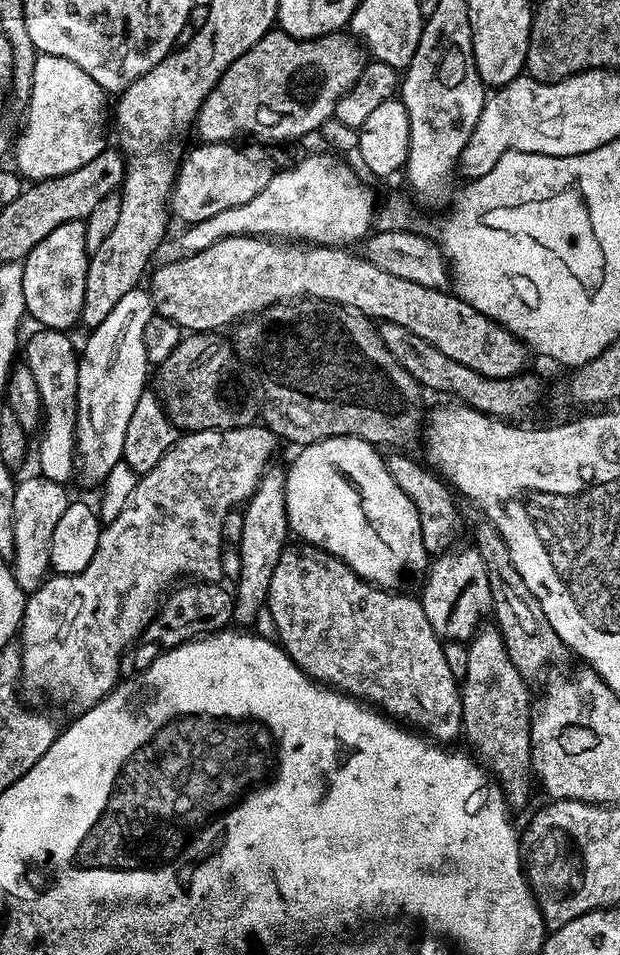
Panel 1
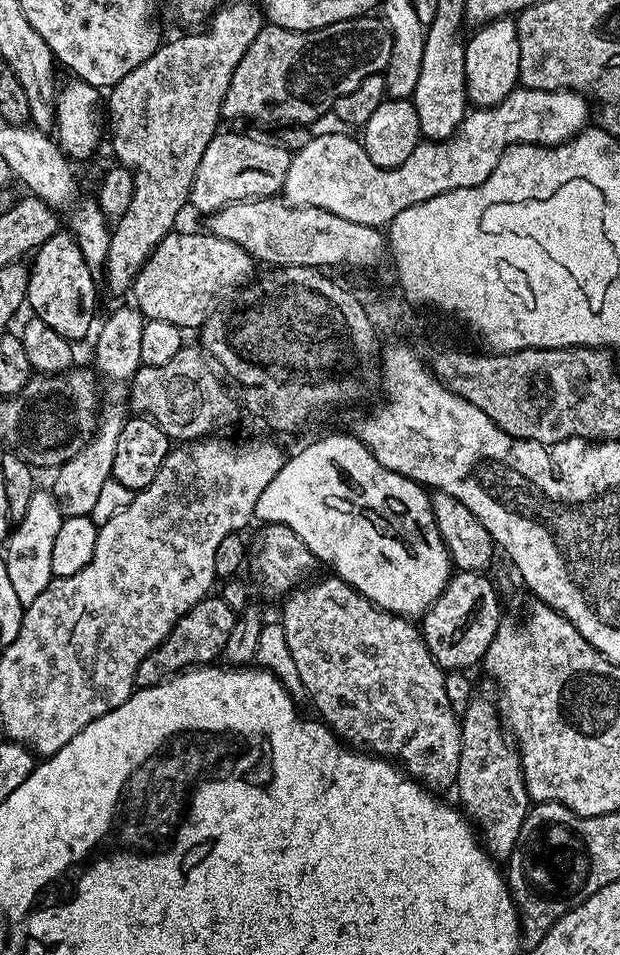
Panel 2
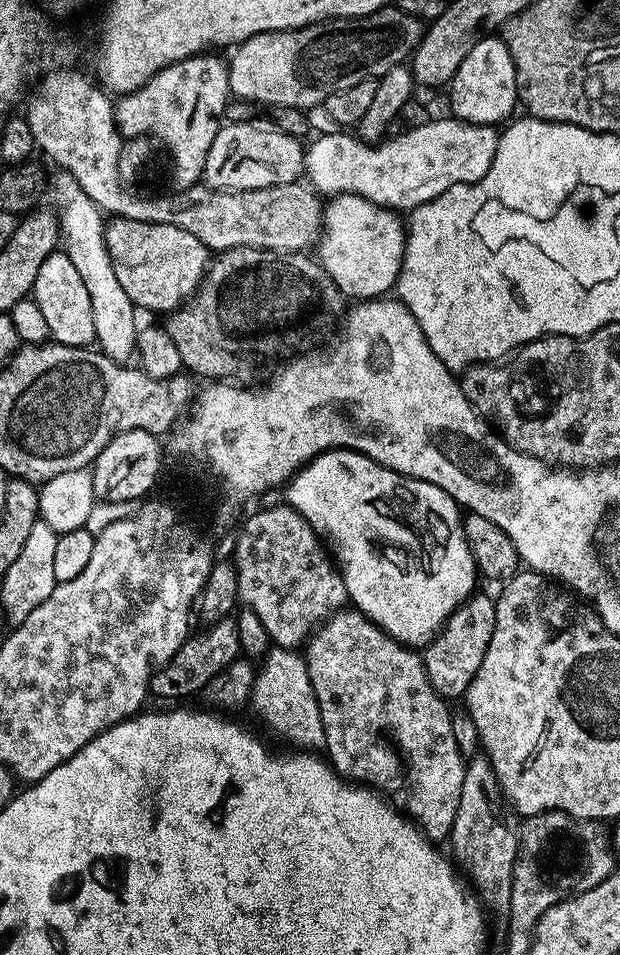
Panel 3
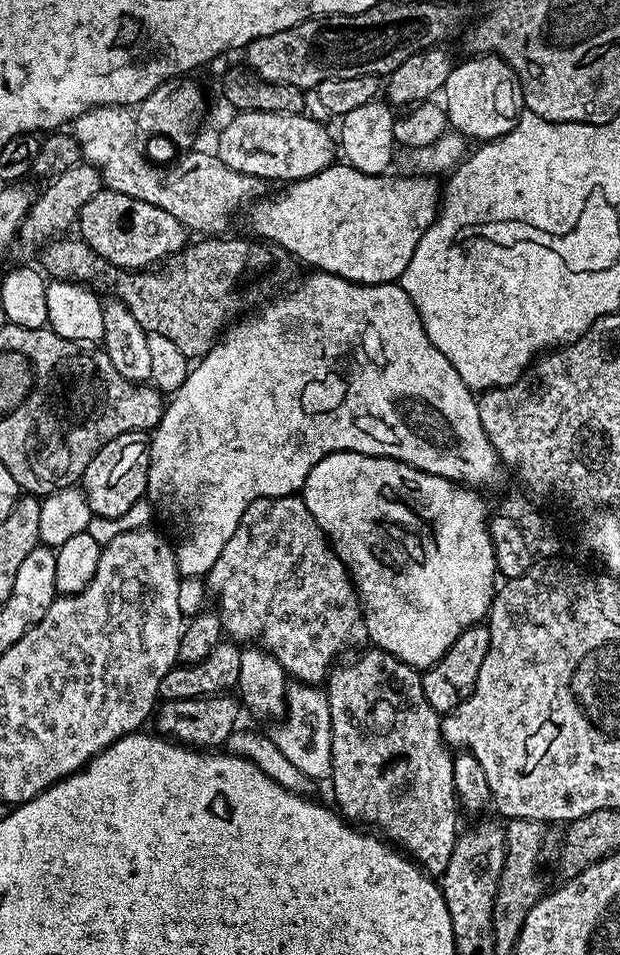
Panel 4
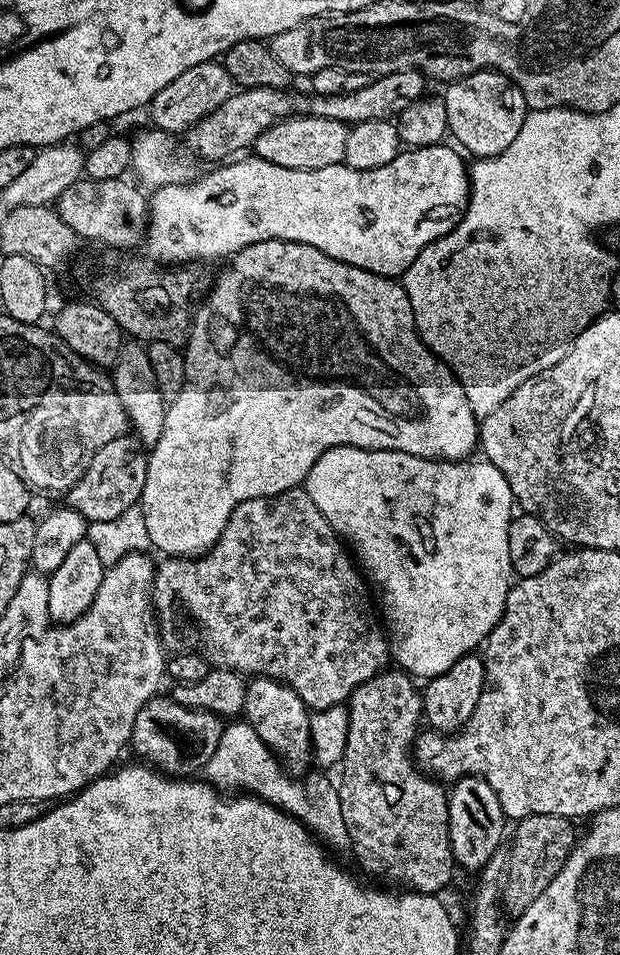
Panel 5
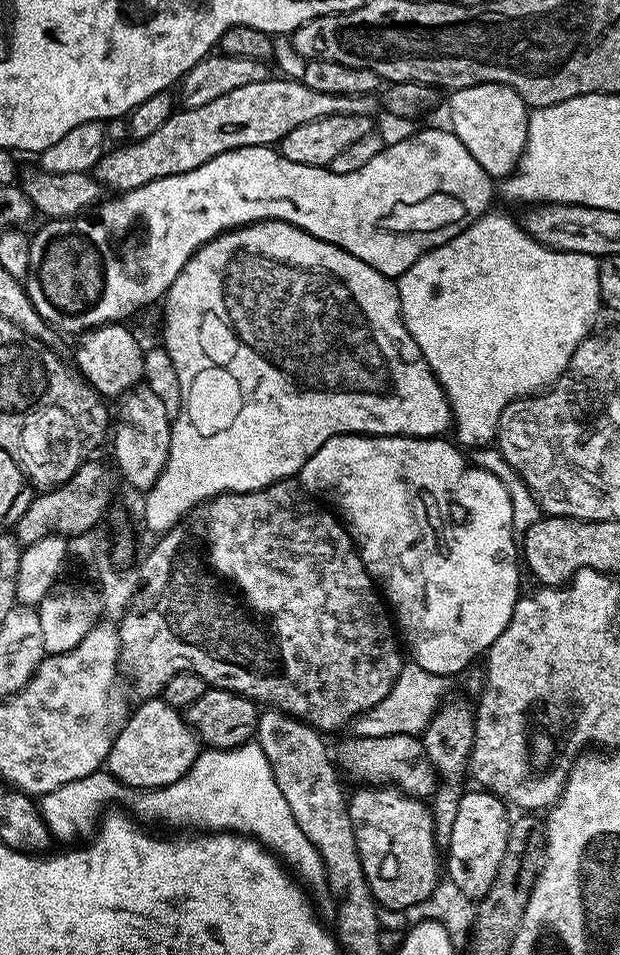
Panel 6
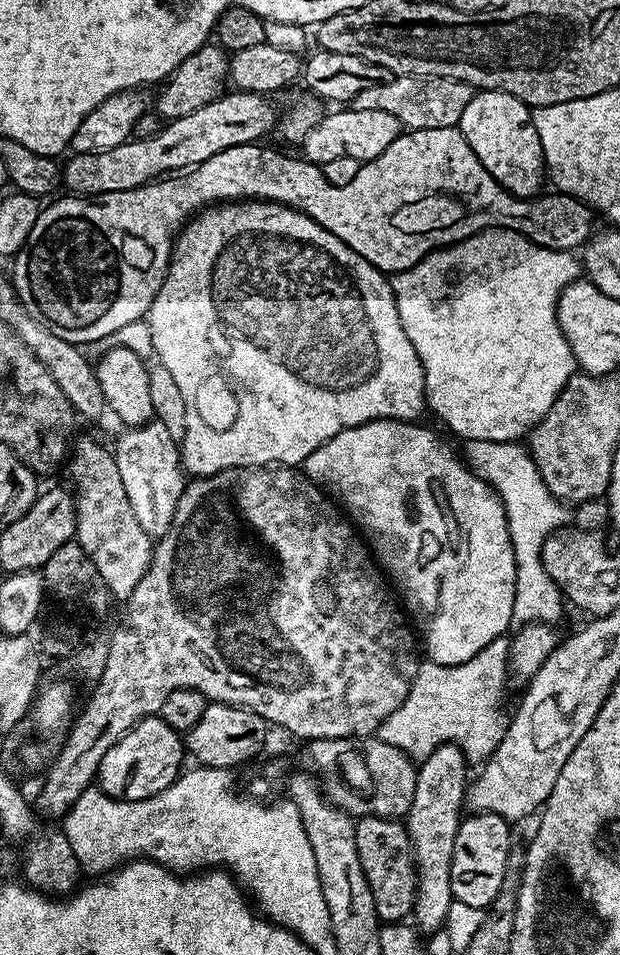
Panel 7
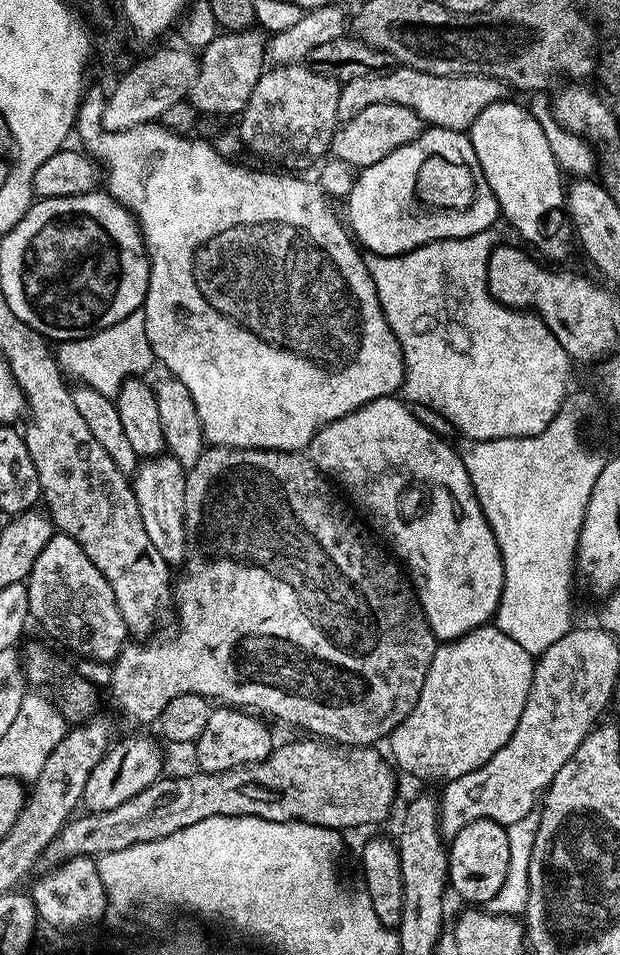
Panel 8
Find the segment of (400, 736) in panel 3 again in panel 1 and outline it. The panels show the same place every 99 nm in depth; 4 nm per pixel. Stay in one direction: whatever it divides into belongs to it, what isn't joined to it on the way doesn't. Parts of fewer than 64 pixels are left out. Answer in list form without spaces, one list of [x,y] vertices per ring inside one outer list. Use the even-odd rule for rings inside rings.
[[[292,542],[284,547],[278,566],[274,566],[267,604],[277,626],[280,647],[316,683],[357,697],[433,741],[452,742],[448,740],[461,735],[460,684],[450,674],[444,644],[434,634],[434,626],[430,626],[426,610],[422,610],[415,595],[403,596],[400,590],[377,588],[326,550]]]

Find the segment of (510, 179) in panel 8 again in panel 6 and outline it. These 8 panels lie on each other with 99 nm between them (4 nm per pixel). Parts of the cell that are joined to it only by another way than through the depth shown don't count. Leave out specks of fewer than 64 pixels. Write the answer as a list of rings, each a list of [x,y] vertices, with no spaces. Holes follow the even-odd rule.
[[[479,84],[469,88],[457,88],[449,96],[452,96],[448,100],[448,116],[452,119],[451,132],[460,139],[462,146],[466,146],[466,150],[470,150],[470,154],[474,154],[478,166],[482,166],[482,170],[486,170],[489,176],[493,178],[511,177],[512,173],[516,171],[516,163],[524,153],[528,133],[530,109],[523,98],[505,84]]]

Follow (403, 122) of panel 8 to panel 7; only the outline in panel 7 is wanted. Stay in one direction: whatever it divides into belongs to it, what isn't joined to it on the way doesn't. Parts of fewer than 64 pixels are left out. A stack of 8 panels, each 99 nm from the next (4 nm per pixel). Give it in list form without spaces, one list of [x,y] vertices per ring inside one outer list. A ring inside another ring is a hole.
[[[348,106],[345,107],[345,112],[329,111],[318,122],[318,126],[314,126],[310,134],[306,134],[306,138],[302,141],[302,149],[304,148],[302,156],[311,164],[318,165],[331,162],[334,158],[352,158],[367,162],[378,158],[378,154],[382,154],[386,146],[390,146],[390,142],[400,137],[401,131],[402,125],[395,111],[387,107],[354,110]]]

